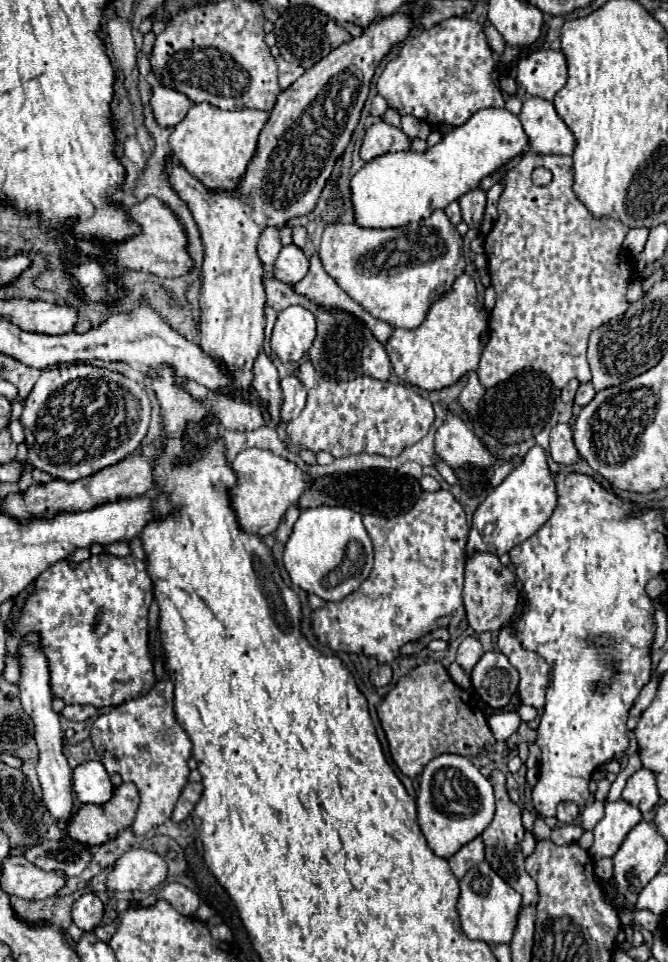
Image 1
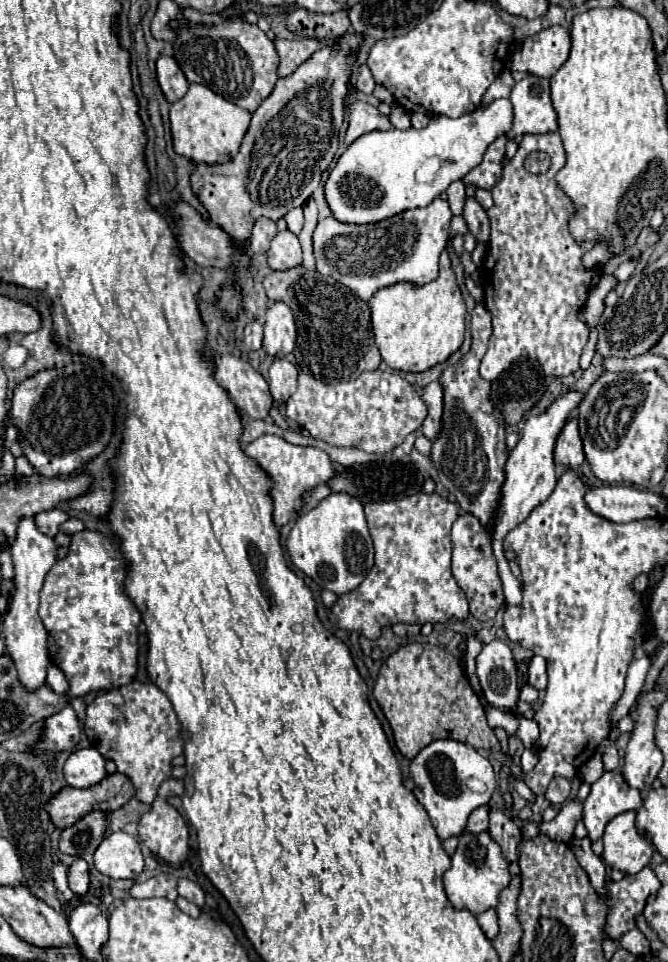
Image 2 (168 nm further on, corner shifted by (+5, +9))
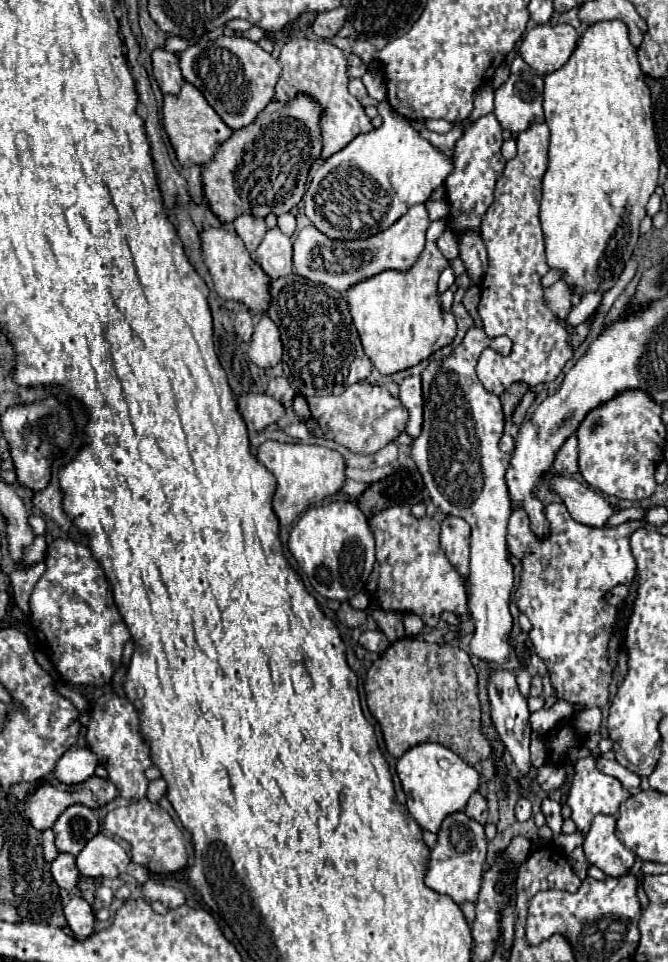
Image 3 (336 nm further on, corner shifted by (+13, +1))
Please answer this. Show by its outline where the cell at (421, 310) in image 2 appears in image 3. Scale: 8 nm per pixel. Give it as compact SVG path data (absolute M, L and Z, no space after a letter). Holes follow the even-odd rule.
M445 219L431 222L426 233L425 250L411 270L383 270L383 274L375 274L347 290L349 312L363 350L381 374L395 374L411 368L429 358L435 350L451 344L455 338L455 318L437 302L437 278L449 266L449 260L441 256L436 244L445 229Z

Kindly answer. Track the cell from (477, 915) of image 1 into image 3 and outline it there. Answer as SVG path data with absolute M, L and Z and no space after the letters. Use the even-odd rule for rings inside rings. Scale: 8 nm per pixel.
M465 810L449 814L437 832L435 846L429 850L425 884L441 894L451 896L457 904L465 900L477 902L483 872L485 872L485 854L487 854L487 842L485 842L483 826L473 818L469 818Z

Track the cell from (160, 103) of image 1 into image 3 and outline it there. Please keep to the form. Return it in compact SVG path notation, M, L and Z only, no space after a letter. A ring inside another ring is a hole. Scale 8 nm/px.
M157 48L151 52L153 58L153 74L163 94L177 94L185 82L179 70L179 56Z

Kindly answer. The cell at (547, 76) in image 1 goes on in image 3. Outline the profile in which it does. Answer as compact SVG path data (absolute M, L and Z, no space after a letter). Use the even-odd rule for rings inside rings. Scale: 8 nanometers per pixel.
M539 24L525 34L521 56L539 74L551 74L567 62L577 40L579 32L571 24Z

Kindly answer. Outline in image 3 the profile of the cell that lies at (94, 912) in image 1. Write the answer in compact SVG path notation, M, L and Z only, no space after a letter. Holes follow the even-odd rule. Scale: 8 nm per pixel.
M59 852L57 858L51 862L51 874L61 888L73 890L77 886L77 876L79 876L79 870L75 866L75 856Z

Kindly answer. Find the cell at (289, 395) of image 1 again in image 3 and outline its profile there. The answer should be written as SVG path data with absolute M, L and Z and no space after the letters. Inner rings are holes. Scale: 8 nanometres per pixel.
M271 378L269 386L267 386L267 394L279 402L283 402L285 406L289 406L295 398L295 390L289 386L287 378Z

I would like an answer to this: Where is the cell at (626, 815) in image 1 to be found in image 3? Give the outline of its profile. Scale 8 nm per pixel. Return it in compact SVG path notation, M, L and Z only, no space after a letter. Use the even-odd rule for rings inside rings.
M591 756L583 758L575 764L575 776L573 776L573 782L571 782L571 790L567 794L567 806L571 808L571 818L577 824L579 832L587 834L595 814L617 814L619 804L627 796L629 796L629 792L621 786L621 782L617 778L611 778L611 776L599 772L597 766L595 766L595 760Z

